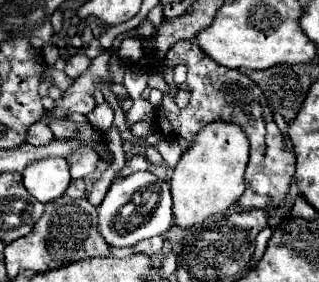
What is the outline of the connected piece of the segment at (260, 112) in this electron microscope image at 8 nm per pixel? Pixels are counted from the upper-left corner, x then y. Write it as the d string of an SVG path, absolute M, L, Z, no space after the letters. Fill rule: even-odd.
M179 40L169 48L165 60L165 80L169 84L169 94L163 98L163 104L157 108L159 130L165 136L181 136L191 142L197 136L197 130L201 130L205 124L213 120L239 124L247 132L247 138L251 142L251 156L245 170L247 188L239 198L239 206L245 210L253 210L253 208L269 210L279 206L287 198L289 182L295 174L295 154L291 150L285 150L287 140L277 128L271 110L265 106L261 88L243 72L217 66L213 58L209 58L203 50L199 50L195 42L189 40ZM177 64L183 64L187 68L187 78L183 84L175 84L173 80L173 68ZM177 90L189 90L189 104L185 108L179 108L175 104Z

